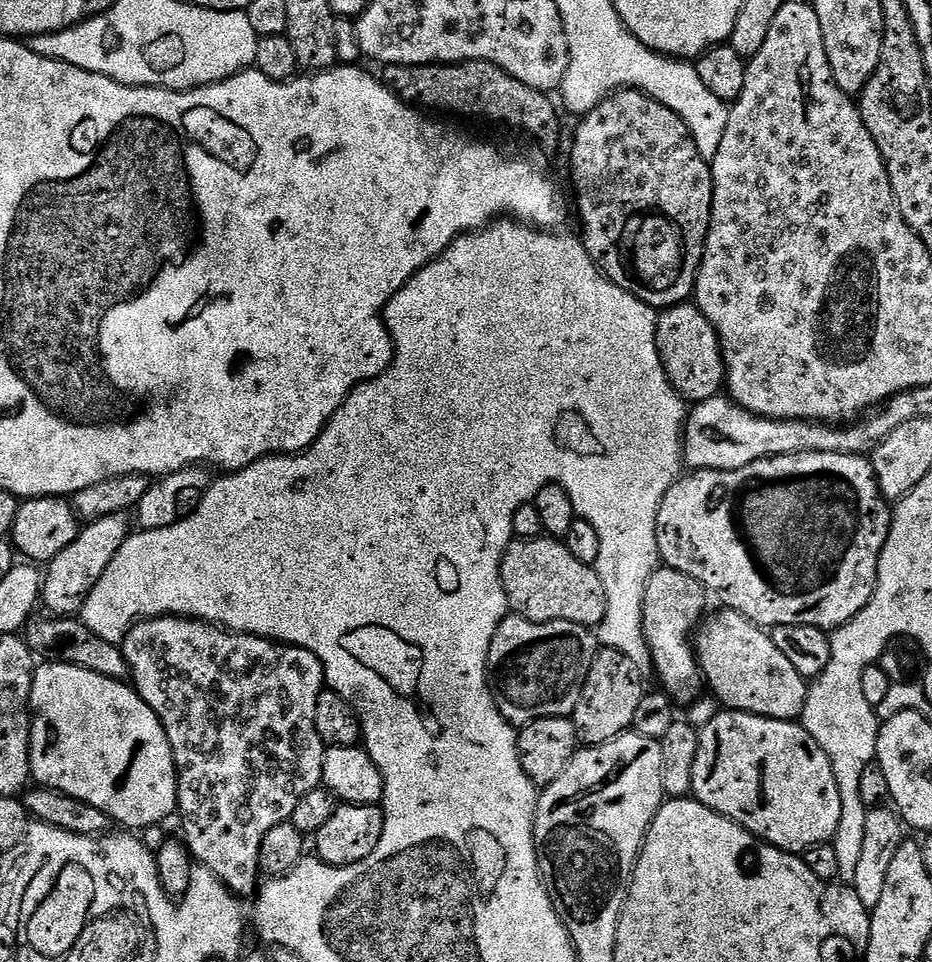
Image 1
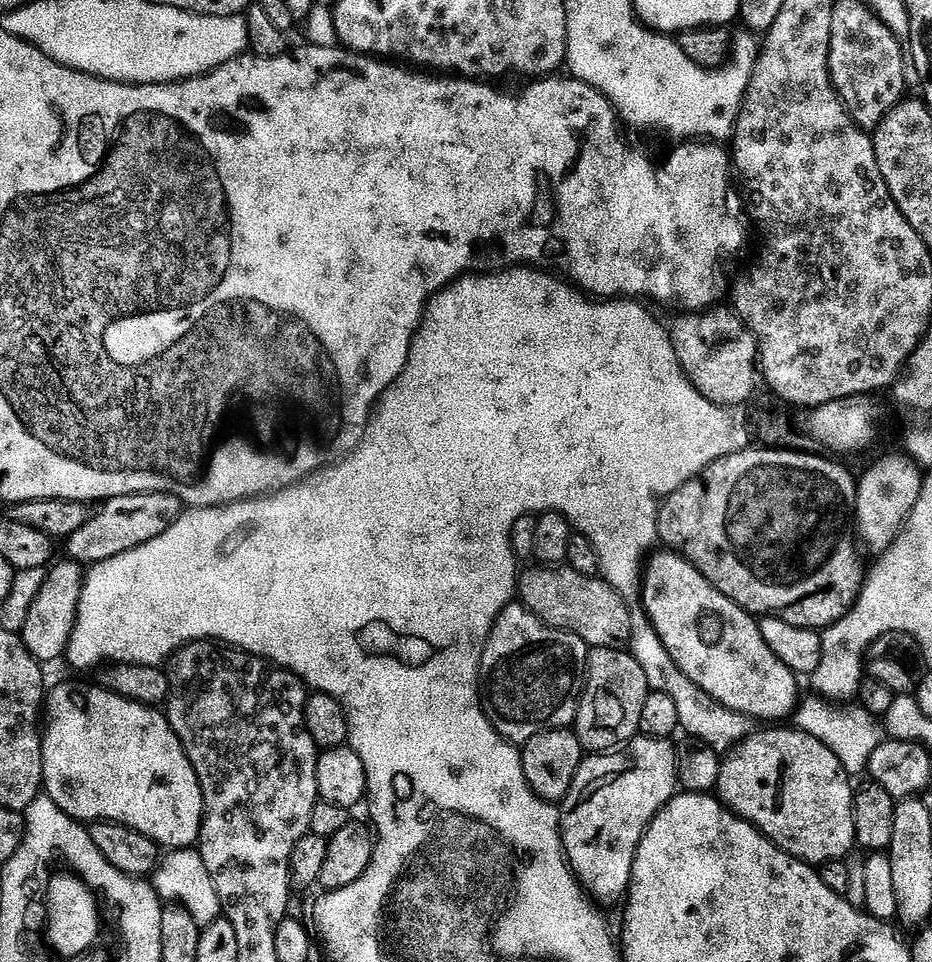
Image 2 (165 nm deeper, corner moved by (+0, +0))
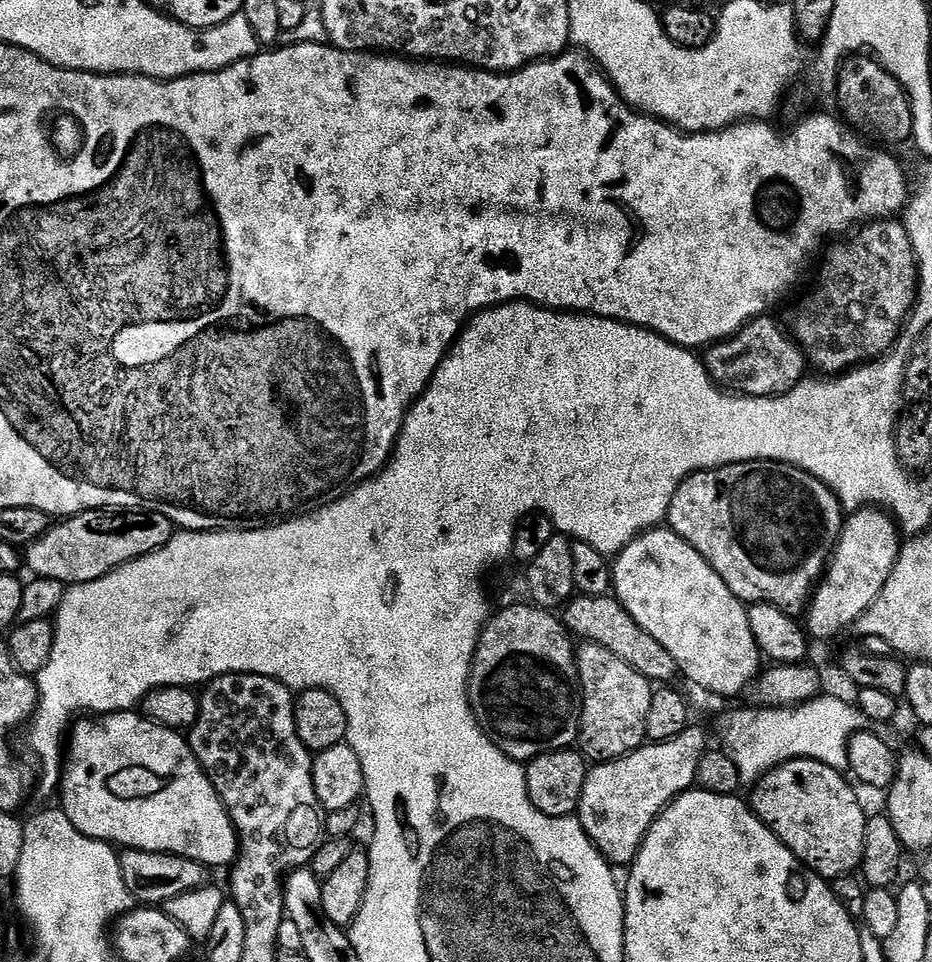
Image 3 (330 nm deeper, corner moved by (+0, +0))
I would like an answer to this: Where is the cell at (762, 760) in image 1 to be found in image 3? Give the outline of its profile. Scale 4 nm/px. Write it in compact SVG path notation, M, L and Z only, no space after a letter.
M787 760L770 769L751 789L750 807L757 820L824 882L855 873L864 857L868 816L847 779L845 773L817 760Z

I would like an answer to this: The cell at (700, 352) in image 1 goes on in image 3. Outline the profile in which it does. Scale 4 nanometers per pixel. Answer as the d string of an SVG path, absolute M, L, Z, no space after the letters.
M769 318L749 320L727 340L719 340L703 353L704 369L719 387L745 396L781 396L805 379L806 357L799 344Z

